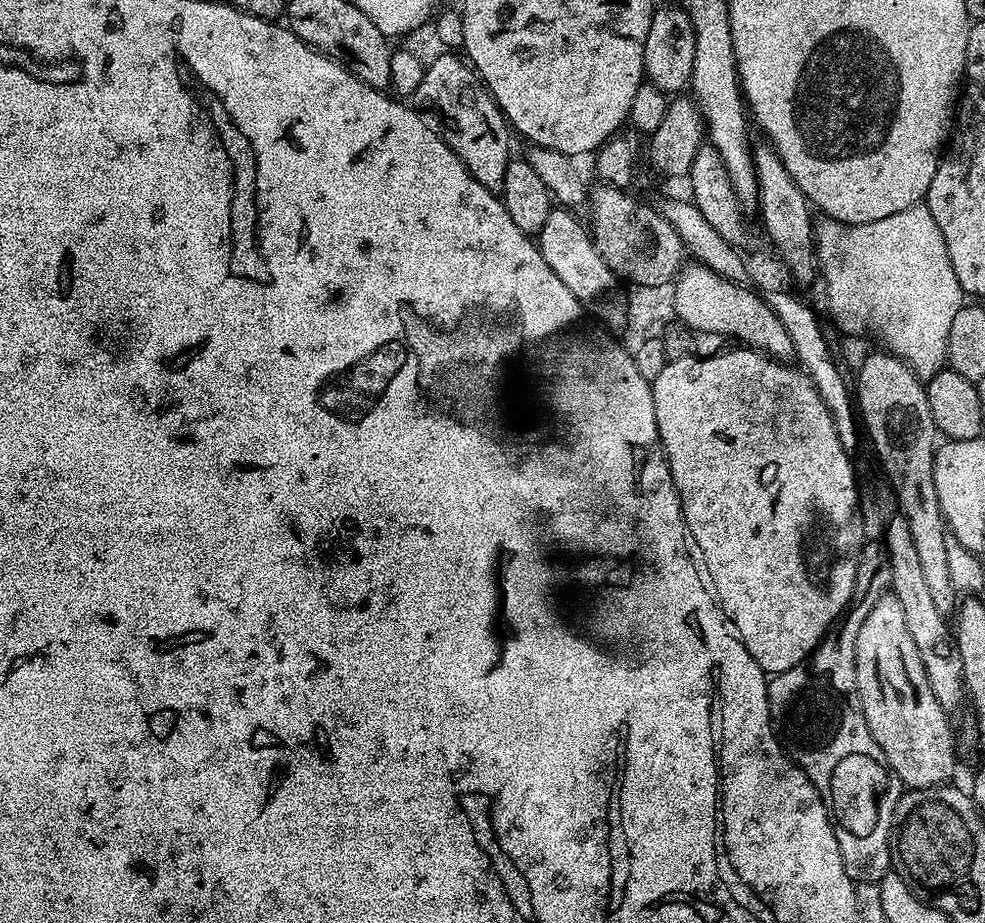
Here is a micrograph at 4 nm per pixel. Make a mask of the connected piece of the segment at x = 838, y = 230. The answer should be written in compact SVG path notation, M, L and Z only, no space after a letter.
M927 203L898 210L898 214L878 218L878 222L843 224L827 218L821 221L814 228L815 257L833 322L852 336L863 332L877 336L887 351L912 367L919 380L927 382L934 374L945 371L950 325L954 323L954 314L965 303L966 293L960 289L946 250L946 238L942 238L942 230L938 230L938 222L934 222Z

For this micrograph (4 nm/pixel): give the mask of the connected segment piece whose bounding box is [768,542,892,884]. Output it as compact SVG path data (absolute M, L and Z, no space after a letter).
M865 543L860 551L856 589L843 616L828 629L803 664L777 672L768 681L772 726L784 751L810 778L826 806L842 850L846 874L856 884L875 884L892 868L890 828L880 824L880 795L890 779L887 756L867 728L856 688L858 632L875 604L892 587L892 566L883 543Z

